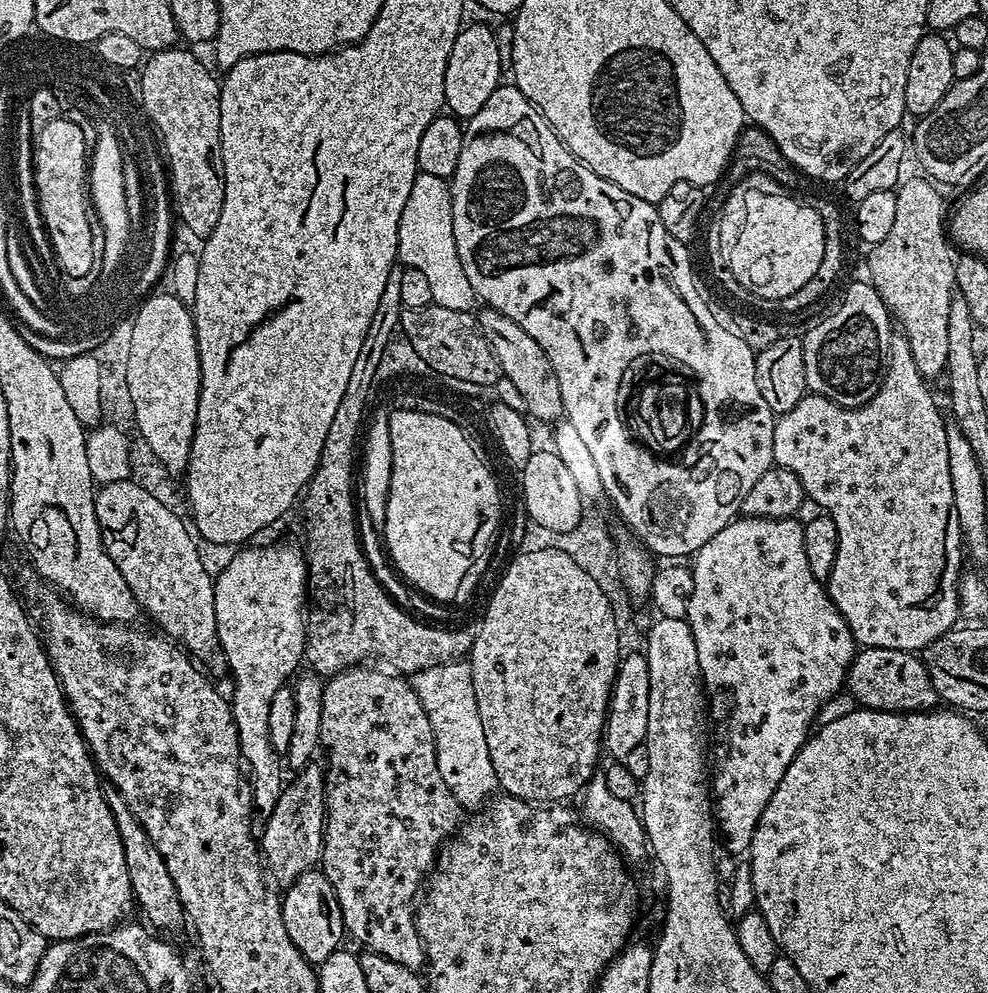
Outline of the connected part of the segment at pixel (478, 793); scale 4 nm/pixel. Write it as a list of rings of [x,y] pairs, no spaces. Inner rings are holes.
[[[452,661],[436,667],[428,667],[424,671],[413,673],[410,683],[417,692],[428,720],[432,724],[438,754],[438,774],[442,774],[442,782],[450,786],[450,792],[459,801],[461,809],[479,810],[483,808],[489,800],[493,799],[498,785],[494,774],[494,762],[490,762],[490,750],[486,750],[486,734],[482,731],[482,717],[478,714],[478,698],[474,698],[471,663]]]

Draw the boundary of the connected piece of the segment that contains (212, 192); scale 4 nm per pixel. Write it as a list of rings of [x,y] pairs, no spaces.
[[[173,46],[153,52],[143,61],[138,72],[138,99],[144,103],[144,108],[148,111],[147,119],[154,125],[158,136],[160,131],[160,136],[164,139],[162,152],[170,173],[170,196],[174,201],[175,215],[180,215],[179,223],[185,224],[188,230],[201,238],[207,238],[214,226],[218,226],[224,201],[224,163],[220,149],[220,80],[212,77],[211,70],[194,53],[187,52],[192,50],[180,47]]]

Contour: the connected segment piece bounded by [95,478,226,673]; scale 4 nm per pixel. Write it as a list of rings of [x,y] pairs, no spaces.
[[[115,480],[112,484],[103,485],[95,493],[96,517],[104,539],[104,552],[110,554],[114,566],[118,566],[122,578],[126,578],[126,586],[130,586],[141,609],[152,615],[153,622],[163,629],[160,629],[163,635],[175,641],[189,657],[195,658],[201,665],[209,664],[214,671],[223,673],[226,661],[224,653],[220,651],[214,618],[214,576],[211,571],[208,573],[208,568],[200,557],[201,545],[187,523],[184,525],[154,493],[147,492],[142,485],[135,484],[134,480]]]

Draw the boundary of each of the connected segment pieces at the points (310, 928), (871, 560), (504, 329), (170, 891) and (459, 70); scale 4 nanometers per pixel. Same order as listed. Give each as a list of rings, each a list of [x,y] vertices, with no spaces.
[[[324,871],[304,872],[293,884],[287,885],[282,892],[280,909],[286,922],[286,934],[290,934],[290,942],[298,946],[302,958],[306,958],[313,966],[319,966],[345,943],[346,929],[342,910],[338,906],[334,886],[330,886]]]
[[[896,334],[892,337],[891,347],[894,351],[886,364],[884,380],[880,383],[878,394],[870,398],[860,408],[843,408],[834,402],[830,402],[824,396],[806,394],[794,406],[794,410],[786,410],[776,416],[774,426],[774,458],[773,465],[785,468],[794,474],[798,474],[798,482],[802,482],[804,495],[807,499],[818,502],[818,506],[827,515],[831,516],[836,527],[836,557],[828,575],[826,587],[828,597],[834,602],[834,606],[842,614],[846,626],[850,626],[852,637],[857,645],[866,648],[885,648],[886,650],[906,650],[907,652],[923,653],[925,648],[942,634],[946,634],[951,628],[957,627],[961,619],[960,611],[960,552],[962,556],[962,537],[960,523],[956,513],[956,495],[954,486],[950,482],[950,452],[948,450],[949,425],[944,424],[944,416],[928,389],[929,381],[914,366],[914,354],[910,354],[910,346],[903,335]]]
[[[487,306],[481,309],[481,312],[478,312],[480,329],[498,358],[502,375],[513,381],[526,398],[527,415],[533,421],[559,421],[564,416],[562,390],[558,387],[558,374],[554,374],[554,366],[550,366],[550,358],[546,358],[542,346],[538,346],[538,342],[534,342],[534,338],[530,338],[530,334],[526,334],[526,330],[518,326],[518,322],[506,318],[506,314],[495,312]]]
[[[109,787],[105,791],[104,797],[114,814],[114,822],[118,826],[118,838],[122,838],[122,854],[126,857],[126,874],[130,874],[130,886],[132,887],[132,899],[135,907],[138,912],[140,908],[149,929],[160,934],[178,931],[180,923],[183,925],[186,917],[182,902],[178,898],[178,890],[174,886],[174,878],[170,878],[170,870],[166,870],[162,856],[158,854],[154,844],[150,842],[146,830],[142,830],[138,818],[134,818],[134,814],[130,814],[122,794],[118,794],[116,788]]]
[[[470,24],[461,27],[458,38],[454,38],[454,46],[446,62],[444,103],[447,111],[457,118],[467,118],[478,114],[478,110],[486,106],[490,94],[494,94],[494,90],[502,84],[497,33],[484,24]]]

